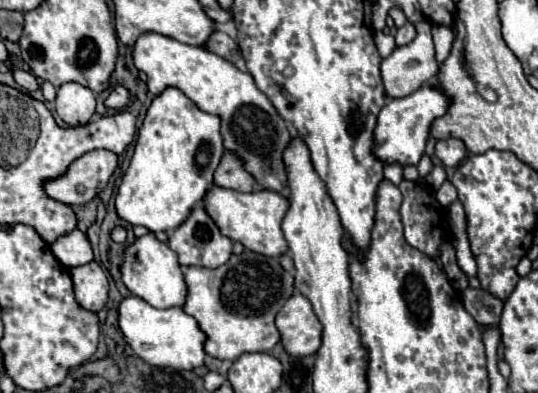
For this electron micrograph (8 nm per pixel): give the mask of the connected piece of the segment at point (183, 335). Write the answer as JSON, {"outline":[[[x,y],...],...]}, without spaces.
{"outline":[[[128,296],[120,302],[118,326],[134,354],[146,364],[174,370],[194,370],[204,366],[206,352],[202,350],[202,342],[206,336],[198,330],[198,322],[194,322],[194,318],[190,318],[182,308],[158,310],[138,296]]]}

